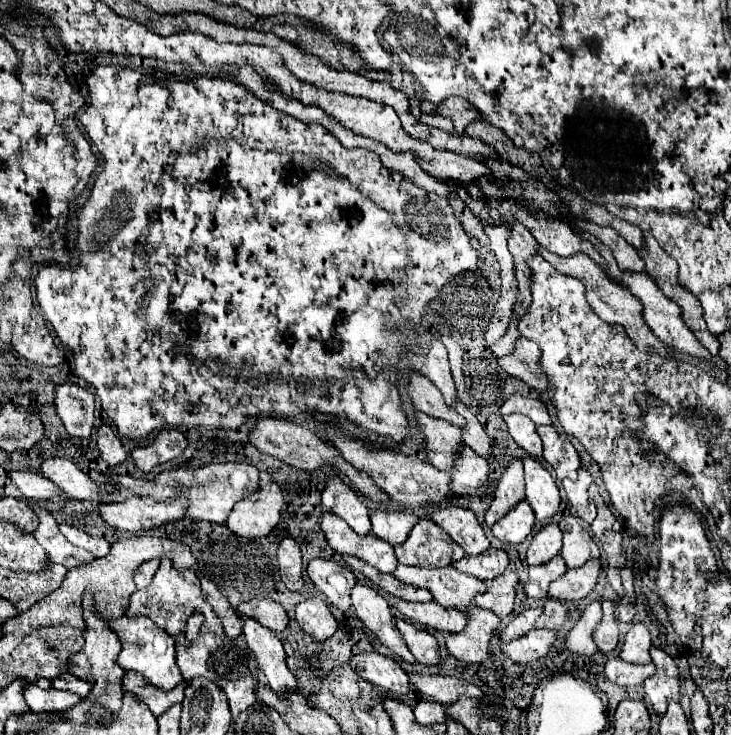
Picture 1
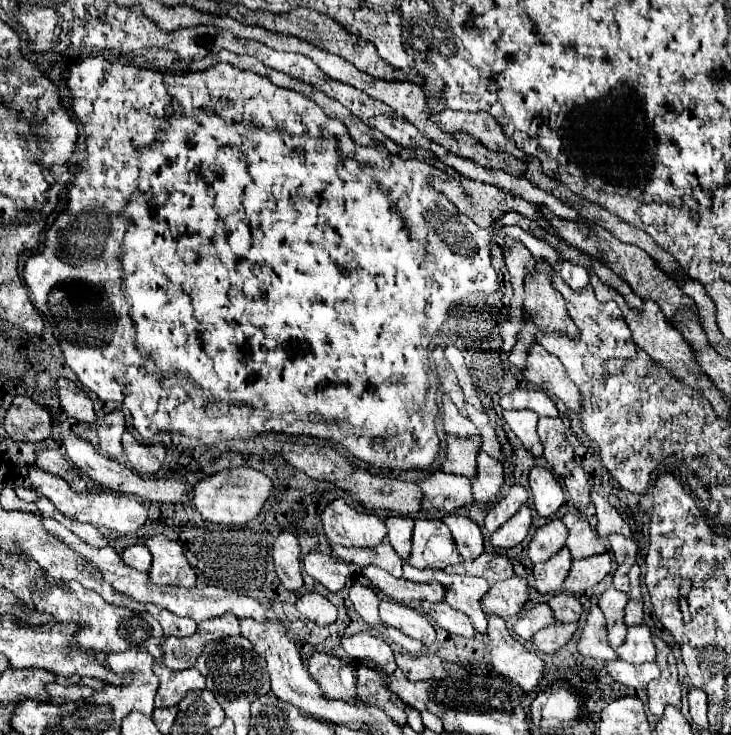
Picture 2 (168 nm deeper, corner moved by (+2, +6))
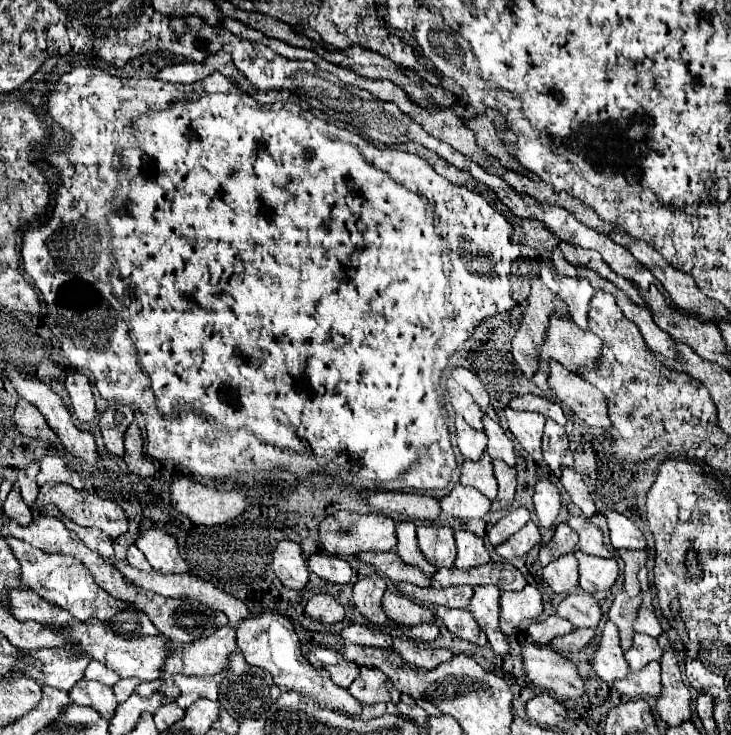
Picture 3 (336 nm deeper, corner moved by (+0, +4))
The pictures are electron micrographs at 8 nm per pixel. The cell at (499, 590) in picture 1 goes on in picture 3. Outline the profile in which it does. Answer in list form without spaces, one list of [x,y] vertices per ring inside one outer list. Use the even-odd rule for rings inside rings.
[[[528,585],[524,591],[518,593],[502,593],[502,615],[500,615],[500,627],[506,635],[516,635],[518,625],[524,621],[534,621],[542,615],[542,597],[540,591],[534,585]]]

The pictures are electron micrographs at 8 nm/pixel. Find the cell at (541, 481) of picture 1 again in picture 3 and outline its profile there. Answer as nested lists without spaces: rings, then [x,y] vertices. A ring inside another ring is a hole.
[[[540,481],[534,493],[534,511],[538,515],[538,523],[544,529],[550,529],[560,511],[560,493],[550,481]]]

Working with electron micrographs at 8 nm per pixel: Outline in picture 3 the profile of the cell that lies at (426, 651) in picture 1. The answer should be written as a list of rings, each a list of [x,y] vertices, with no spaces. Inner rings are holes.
[[[386,591],[382,597],[382,609],[386,611],[386,615],[402,625],[416,625],[422,621],[434,621],[434,613],[424,607],[414,603],[410,597],[402,595],[402,593],[392,593]]]

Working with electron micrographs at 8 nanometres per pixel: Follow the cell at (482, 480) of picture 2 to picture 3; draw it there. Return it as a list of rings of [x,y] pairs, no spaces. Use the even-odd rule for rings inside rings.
[[[494,461],[494,475],[498,479],[498,497],[492,501],[492,511],[502,511],[514,503],[516,469],[502,461]]]

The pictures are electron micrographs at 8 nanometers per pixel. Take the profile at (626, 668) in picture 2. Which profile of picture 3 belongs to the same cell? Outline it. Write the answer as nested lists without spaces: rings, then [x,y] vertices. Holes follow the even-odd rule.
[[[650,661],[644,669],[640,671],[632,671],[626,679],[620,679],[618,683],[614,683],[616,691],[628,697],[638,697],[638,695],[650,695],[650,697],[658,697],[662,691],[662,683],[660,683],[660,663],[658,661]]]

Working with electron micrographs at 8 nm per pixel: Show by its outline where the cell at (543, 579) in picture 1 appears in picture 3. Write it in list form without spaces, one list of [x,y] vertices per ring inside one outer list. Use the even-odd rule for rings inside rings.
[[[574,553],[552,561],[542,569],[544,581],[554,593],[572,593],[578,589],[578,561]]]

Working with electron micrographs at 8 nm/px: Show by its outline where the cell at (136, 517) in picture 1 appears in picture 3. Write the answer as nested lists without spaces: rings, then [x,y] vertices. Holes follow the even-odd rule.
[[[48,483],[40,489],[36,503],[38,507],[52,503],[76,525],[100,527],[110,539],[116,539],[128,531],[128,517],[116,503],[100,499],[88,491],[76,491],[70,485]]]

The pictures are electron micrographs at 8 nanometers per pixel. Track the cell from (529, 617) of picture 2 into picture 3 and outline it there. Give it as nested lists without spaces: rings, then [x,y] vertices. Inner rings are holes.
[[[550,615],[548,619],[540,621],[540,623],[532,623],[528,627],[528,635],[534,639],[534,643],[546,647],[550,645],[550,639],[558,637],[558,635],[566,635],[566,633],[572,633],[574,631],[574,625],[558,615]]]

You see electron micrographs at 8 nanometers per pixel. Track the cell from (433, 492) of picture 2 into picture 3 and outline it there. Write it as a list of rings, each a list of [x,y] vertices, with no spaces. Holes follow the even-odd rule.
[[[458,483],[444,499],[440,499],[440,507],[446,515],[472,519],[484,517],[490,511],[490,499],[486,499],[480,491],[474,491],[472,487],[464,487]]]

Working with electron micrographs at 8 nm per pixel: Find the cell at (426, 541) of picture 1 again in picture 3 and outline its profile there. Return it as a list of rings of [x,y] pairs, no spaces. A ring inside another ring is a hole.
[[[422,525],[418,527],[418,545],[426,559],[434,563],[434,567],[452,567],[456,559],[454,531],[450,527],[438,525]]]

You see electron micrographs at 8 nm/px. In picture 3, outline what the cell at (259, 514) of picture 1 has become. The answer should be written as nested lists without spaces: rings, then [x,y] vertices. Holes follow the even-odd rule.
[[[182,477],[170,485],[170,505],[178,513],[186,515],[192,523],[218,525],[244,513],[248,493],[240,487],[220,491]]]

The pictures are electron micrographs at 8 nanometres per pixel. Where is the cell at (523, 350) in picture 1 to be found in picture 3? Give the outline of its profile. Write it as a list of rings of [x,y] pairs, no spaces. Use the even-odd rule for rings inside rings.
[[[556,371],[550,377],[554,399],[566,405],[576,417],[590,427],[612,429],[606,409],[606,397],[580,375],[570,371]]]

